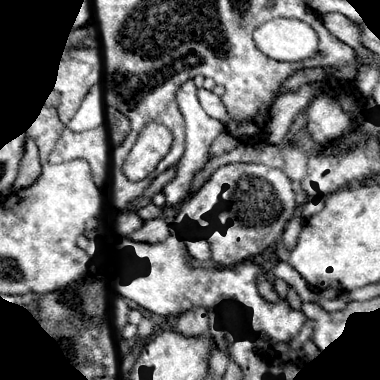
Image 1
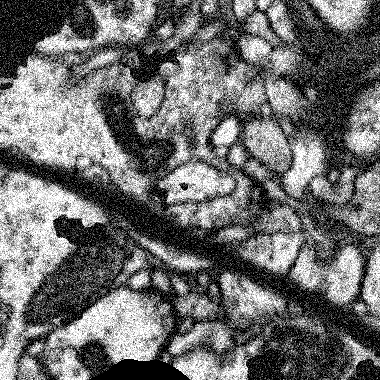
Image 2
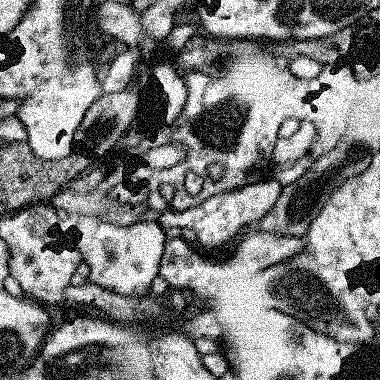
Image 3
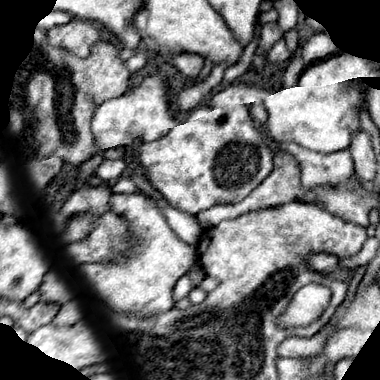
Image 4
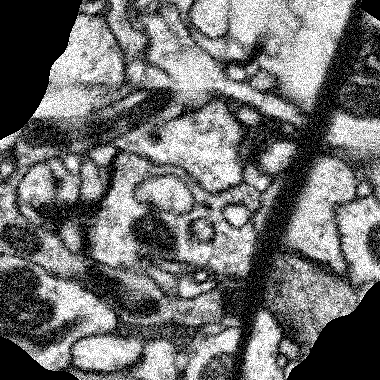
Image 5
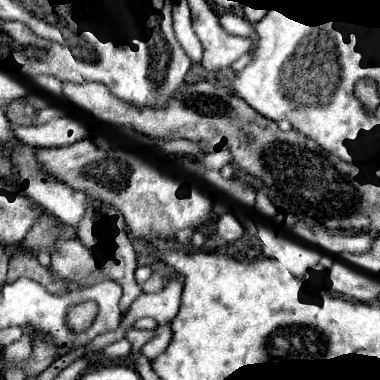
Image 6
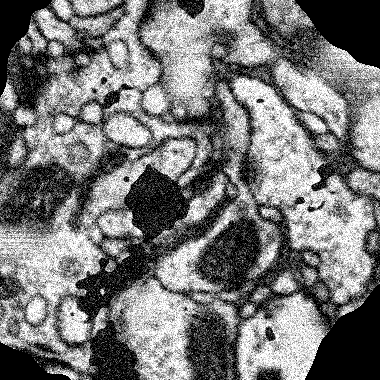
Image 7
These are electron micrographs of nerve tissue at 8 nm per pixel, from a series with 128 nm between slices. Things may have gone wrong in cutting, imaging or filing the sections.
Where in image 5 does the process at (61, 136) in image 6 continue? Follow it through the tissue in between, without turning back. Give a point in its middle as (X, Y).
(104, 155)

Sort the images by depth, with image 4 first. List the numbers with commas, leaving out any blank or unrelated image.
4, 1, 7, 2, 3, 5, 6

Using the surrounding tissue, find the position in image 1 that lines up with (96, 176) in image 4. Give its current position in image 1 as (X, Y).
(124, 218)

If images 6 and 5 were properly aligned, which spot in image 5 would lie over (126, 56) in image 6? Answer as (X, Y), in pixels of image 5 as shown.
(57, 298)

